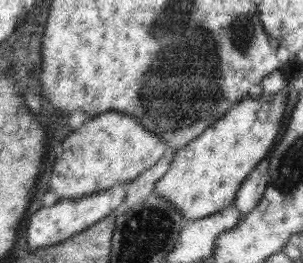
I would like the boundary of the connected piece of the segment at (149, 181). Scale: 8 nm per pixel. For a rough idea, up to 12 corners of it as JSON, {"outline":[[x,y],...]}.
{"outline":[[172,149],[152,167],[125,183],[118,216],[146,201],[157,181],[170,169]]}

